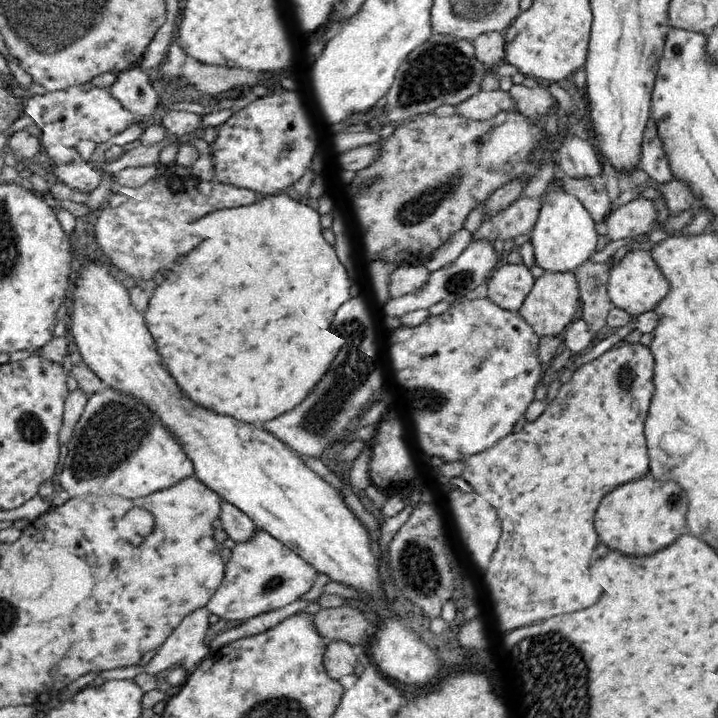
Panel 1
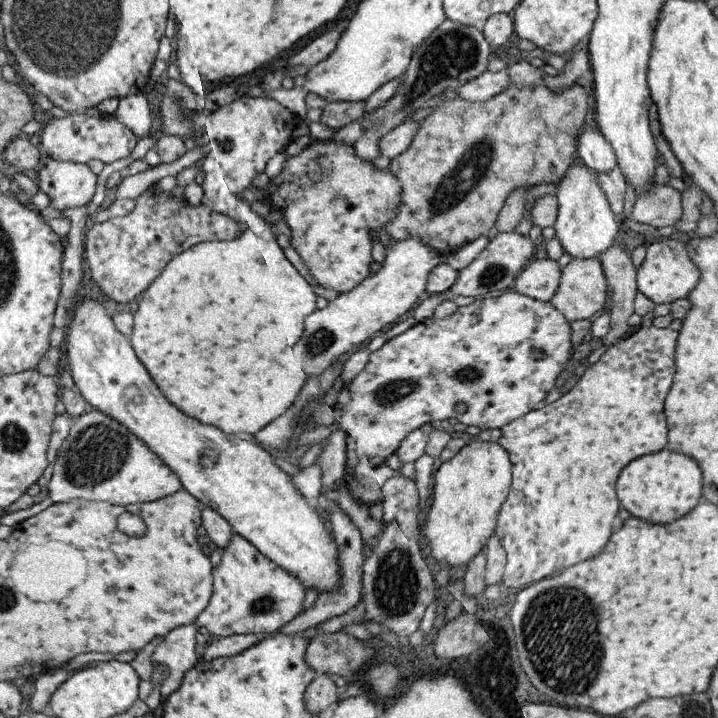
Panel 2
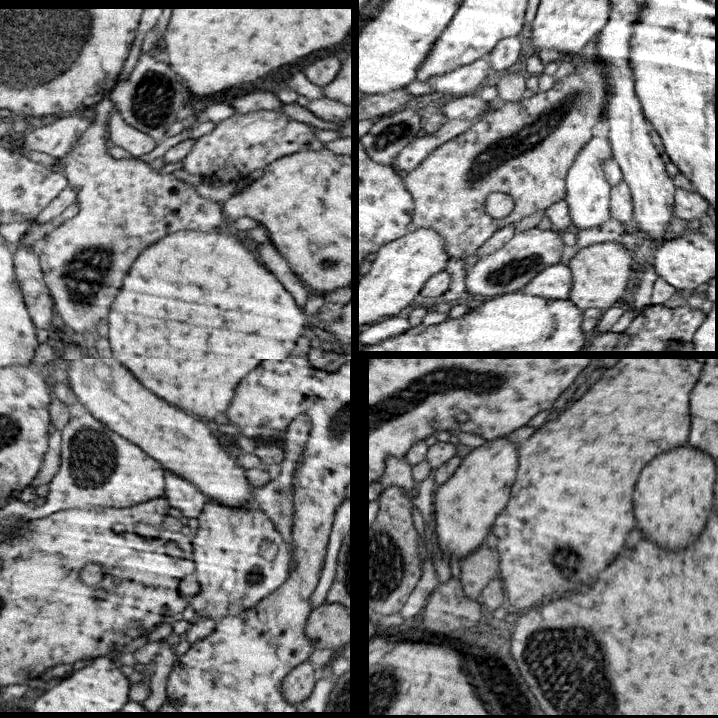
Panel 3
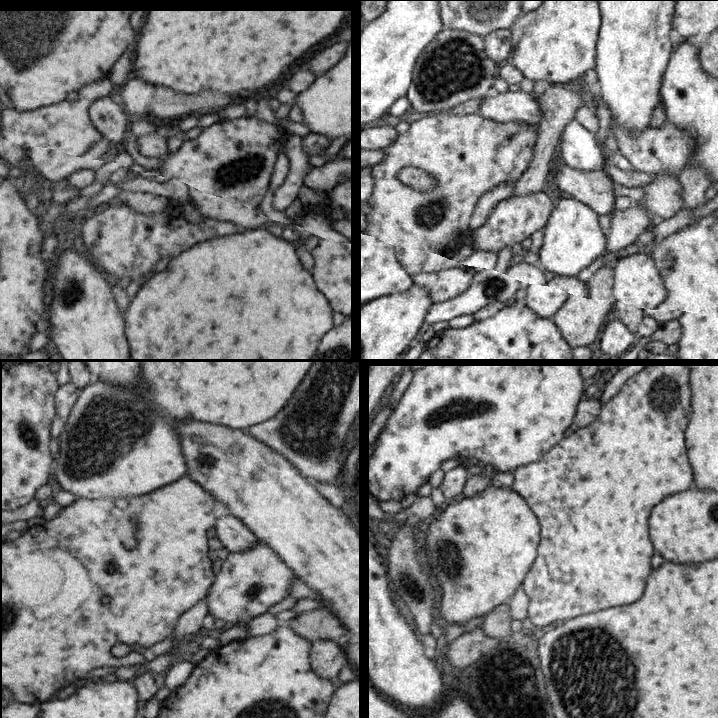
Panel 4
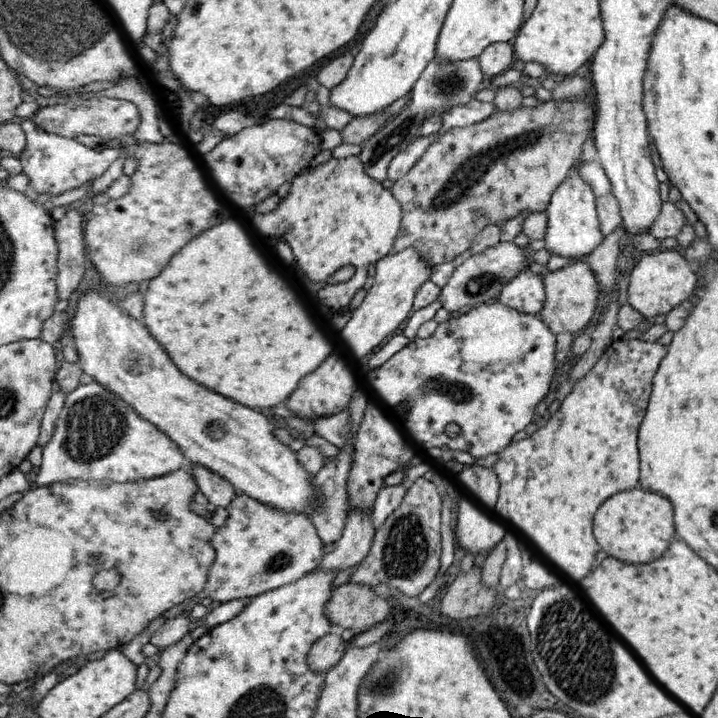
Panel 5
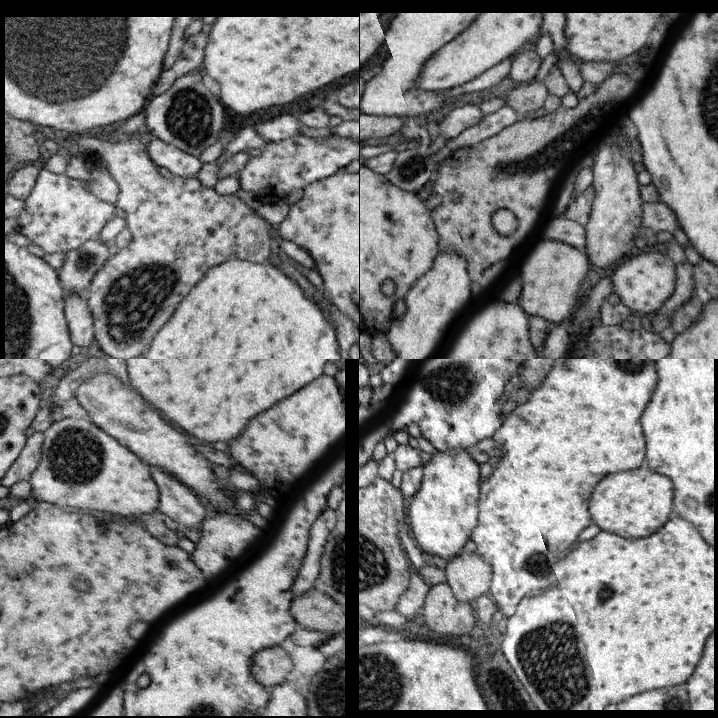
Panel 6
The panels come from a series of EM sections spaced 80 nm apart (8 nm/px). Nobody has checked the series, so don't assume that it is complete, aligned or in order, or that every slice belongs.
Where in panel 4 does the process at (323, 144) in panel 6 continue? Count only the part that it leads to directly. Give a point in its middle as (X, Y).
(223, 174)

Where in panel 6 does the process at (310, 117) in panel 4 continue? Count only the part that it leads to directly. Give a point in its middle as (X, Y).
(428, 21)

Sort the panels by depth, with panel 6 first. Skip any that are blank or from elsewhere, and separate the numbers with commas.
6, 3, 5, 2, 1, 4

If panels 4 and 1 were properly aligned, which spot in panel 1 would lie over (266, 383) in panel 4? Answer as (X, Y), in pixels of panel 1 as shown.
(283, 378)

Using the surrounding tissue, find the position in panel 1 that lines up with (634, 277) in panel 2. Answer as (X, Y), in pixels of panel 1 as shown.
(609, 286)

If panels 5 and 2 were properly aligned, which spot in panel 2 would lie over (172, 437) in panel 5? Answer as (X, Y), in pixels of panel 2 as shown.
(168, 464)

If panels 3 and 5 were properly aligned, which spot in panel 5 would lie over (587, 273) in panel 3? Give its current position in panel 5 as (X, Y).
(559, 292)

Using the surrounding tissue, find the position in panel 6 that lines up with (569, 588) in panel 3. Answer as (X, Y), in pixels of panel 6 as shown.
(547, 589)

